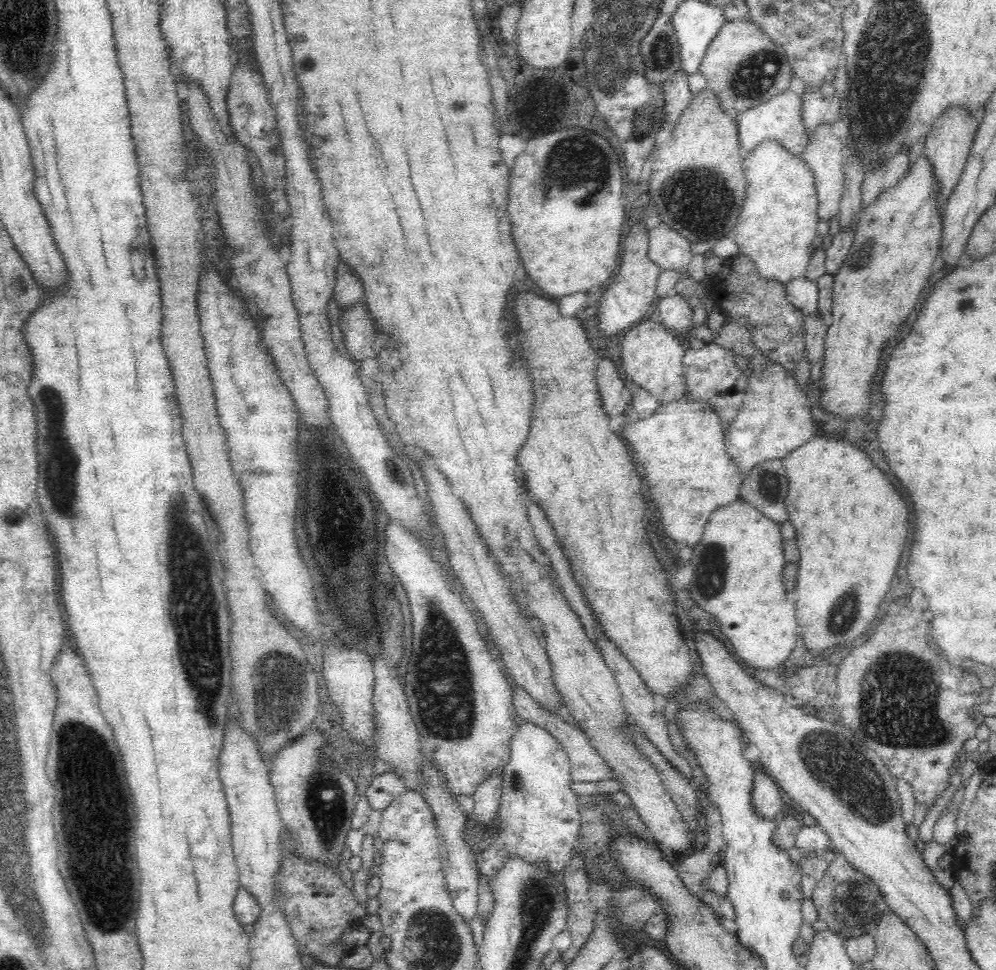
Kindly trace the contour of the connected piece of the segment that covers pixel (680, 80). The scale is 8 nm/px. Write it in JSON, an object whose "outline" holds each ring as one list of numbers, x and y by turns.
{"outline":[[678,70,662,84,662,93,666,102,662,126,674,128,680,115,688,108,694,94,688,87,688,74]]}

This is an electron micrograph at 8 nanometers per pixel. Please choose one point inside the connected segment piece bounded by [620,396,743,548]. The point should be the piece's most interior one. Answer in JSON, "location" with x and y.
{"location":[689,472]}

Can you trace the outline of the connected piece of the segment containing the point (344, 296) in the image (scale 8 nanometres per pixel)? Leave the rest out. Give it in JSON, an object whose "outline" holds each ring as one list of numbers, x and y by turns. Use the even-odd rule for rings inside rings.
{"outline":[[340,260,336,267,336,280,333,296,340,307,340,313,356,306,364,298,362,279]]}

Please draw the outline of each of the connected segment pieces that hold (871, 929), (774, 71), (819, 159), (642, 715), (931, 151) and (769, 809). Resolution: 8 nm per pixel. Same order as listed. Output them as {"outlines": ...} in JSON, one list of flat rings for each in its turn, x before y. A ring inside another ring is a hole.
{"outlines":[[[836,853,829,862,822,880,811,896,819,916,819,925,850,937,875,935,880,917,890,911,876,883,866,874,854,869,843,854]],[[750,19,722,24,702,60,699,72,707,79,708,90,718,96,720,107,731,115,753,108,790,88,790,62,773,39]],[[819,124,814,128,809,136,809,142,802,154,802,157,804,161,808,163,808,167,810,167,812,172,814,172,814,187,816,187,816,199,818,199,816,210,818,218,820,218,820,220,824,219,830,222,831,218,839,212,844,182,844,174,842,172,844,147,842,146,842,142,838,140,838,136,834,135,834,132,832,132,830,124]],[[600,627,595,628,597,634,597,645,600,653,603,655,604,661,608,668,612,671,616,683,618,683,619,691,621,692,622,704,625,712,630,718,642,729,642,733,650,739,652,745,666,756,666,759,688,779,692,780,692,769,685,758,682,758,676,750,674,750,673,744,669,739,668,727,664,713,661,713,656,709,656,702,654,702,654,694,650,691,650,687,642,681,642,677,638,674,638,671,632,667,632,664,626,659,626,656,622,653,622,650,616,646,616,643,610,641,610,638,604,635,604,631]],[[952,106,946,112,942,113,932,124,930,132,927,134,924,142,924,153,930,159,934,173,940,185,940,194,938,194,938,201,940,201,940,209,946,206,947,198,953,191,954,186,960,181,963,174,967,158,970,154,979,123,976,118,964,108,957,108]],[[759,770,754,775,752,784,752,807,767,819,774,818,774,815,783,806,782,796,778,785,770,775]]]}

